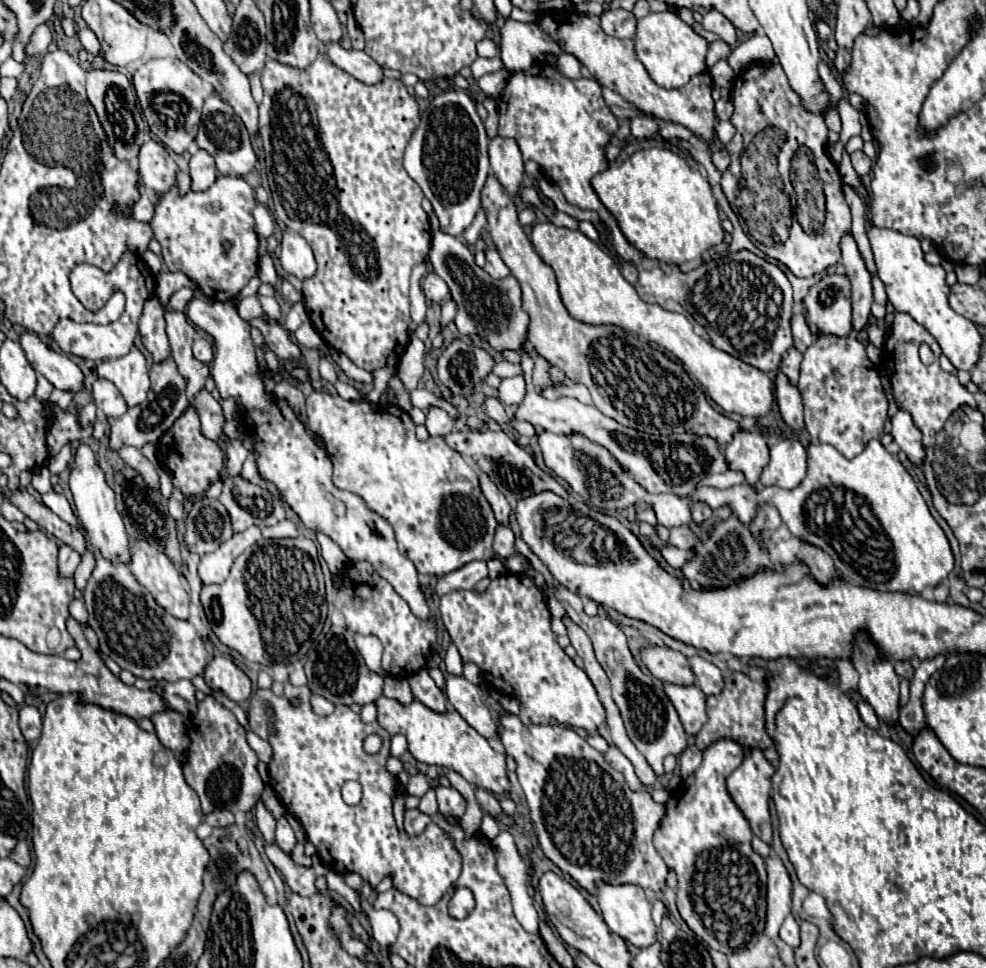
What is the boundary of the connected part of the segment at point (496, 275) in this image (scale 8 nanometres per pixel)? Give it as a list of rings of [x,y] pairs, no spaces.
[[[485,249],[485,271],[493,277],[493,279],[503,279],[503,277],[507,277],[509,275],[509,269],[507,269],[507,265],[503,263],[503,259],[499,257],[499,253],[497,253],[497,249]]]

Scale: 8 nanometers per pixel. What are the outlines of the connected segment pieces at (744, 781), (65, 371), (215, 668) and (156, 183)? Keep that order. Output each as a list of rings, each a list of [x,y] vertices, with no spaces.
[[[753,749],[749,757],[727,777],[727,793],[733,803],[739,807],[743,817],[749,821],[753,835],[761,837],[767,845],[771,845],[771,817],[769,817],[769,791],[771,791],[771,775],[775,773],[773,765],[763,757],[761,749]]]
[[[23,333],[19,343],[33,369],[41,373],[53,387],[75,393],[83,391],[83,373],[69,357],[49,349],[35,333]]]
[[[215,657],[205,667],[205,683],[215,689],[223,691],[229,699],[241,703],[251,695],[251,679],[227,657]]]
[[[151,139],[139,149],[139,173],[143,185],[161,195],[175,181],[175,163],[171,161],[167,149]]]

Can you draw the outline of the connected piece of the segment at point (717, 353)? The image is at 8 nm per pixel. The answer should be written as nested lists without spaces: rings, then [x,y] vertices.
[[[549,221],[535,223],[531,233],[531,243],[535,251],[541,255],[541,259],[553,267],[557,275],[561,299],[567,311],[575,319],[591,325],[601,325],[601,323],[617,325],[625,331],[645,337],[651,343],[661,345],[665,351],[673,353],[689,369],[689,373],[707,389],[709,397],[727,413],[759,419],[773,409],[775,383],[773,379],[767,377],[767,373],[703,341],[693,331],[693,325],[687,321],[685,315],[641,301],[635,287],[623,279],[615,259],[603,253],[599,245],[593,243],[589,237],[585,237],[581,231],[557,227]]]

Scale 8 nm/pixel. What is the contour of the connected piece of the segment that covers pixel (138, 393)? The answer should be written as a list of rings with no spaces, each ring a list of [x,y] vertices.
[[[133,347],[119,359],[97,363],[97,375],[111,381],[123,395],[129,407],[143,403],[149,393],[149,369],[143,353]]]

